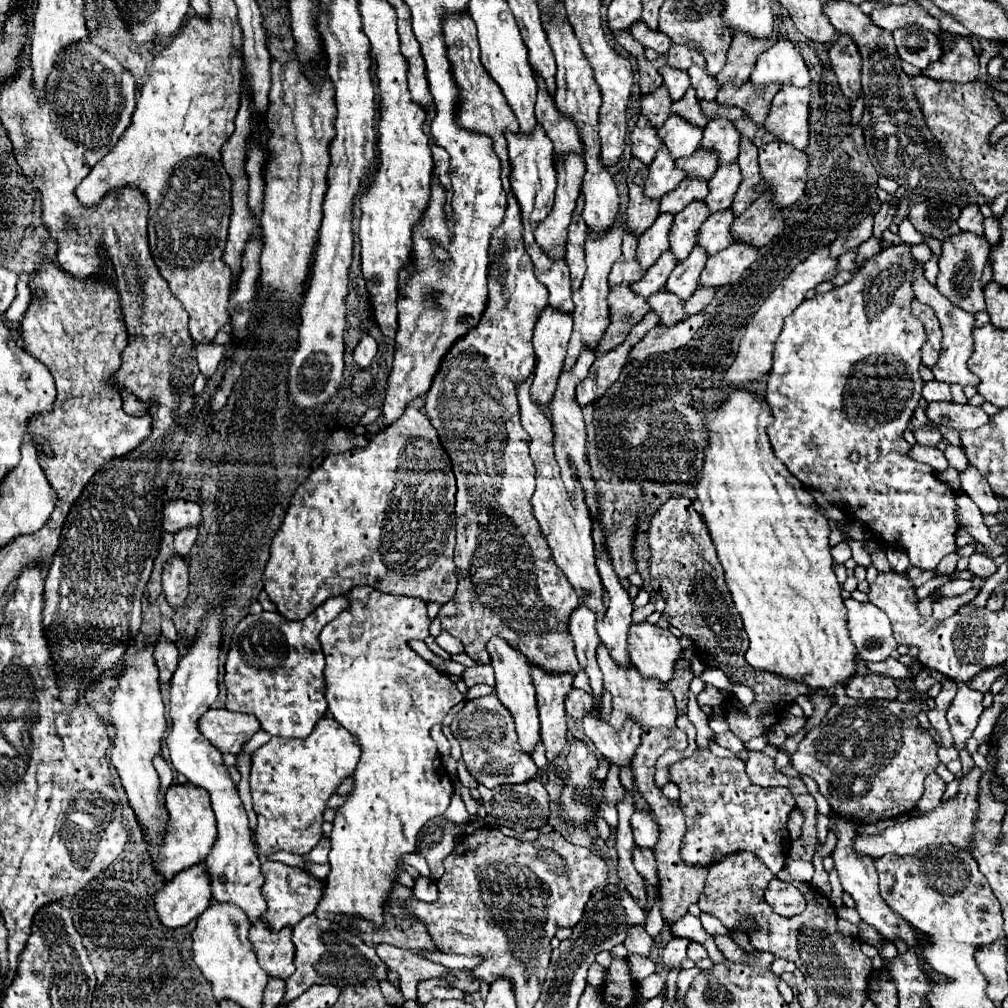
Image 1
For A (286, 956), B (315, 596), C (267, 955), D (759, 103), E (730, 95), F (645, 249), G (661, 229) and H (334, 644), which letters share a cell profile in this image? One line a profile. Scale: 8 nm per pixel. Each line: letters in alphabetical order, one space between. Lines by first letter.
A C
B
D E
F G
H

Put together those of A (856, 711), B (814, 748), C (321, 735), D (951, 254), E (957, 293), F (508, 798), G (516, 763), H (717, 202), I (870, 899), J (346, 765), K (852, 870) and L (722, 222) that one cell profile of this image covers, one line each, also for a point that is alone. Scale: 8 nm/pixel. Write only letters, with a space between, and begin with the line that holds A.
A B
C J
D E
F
G
H
I K
L

